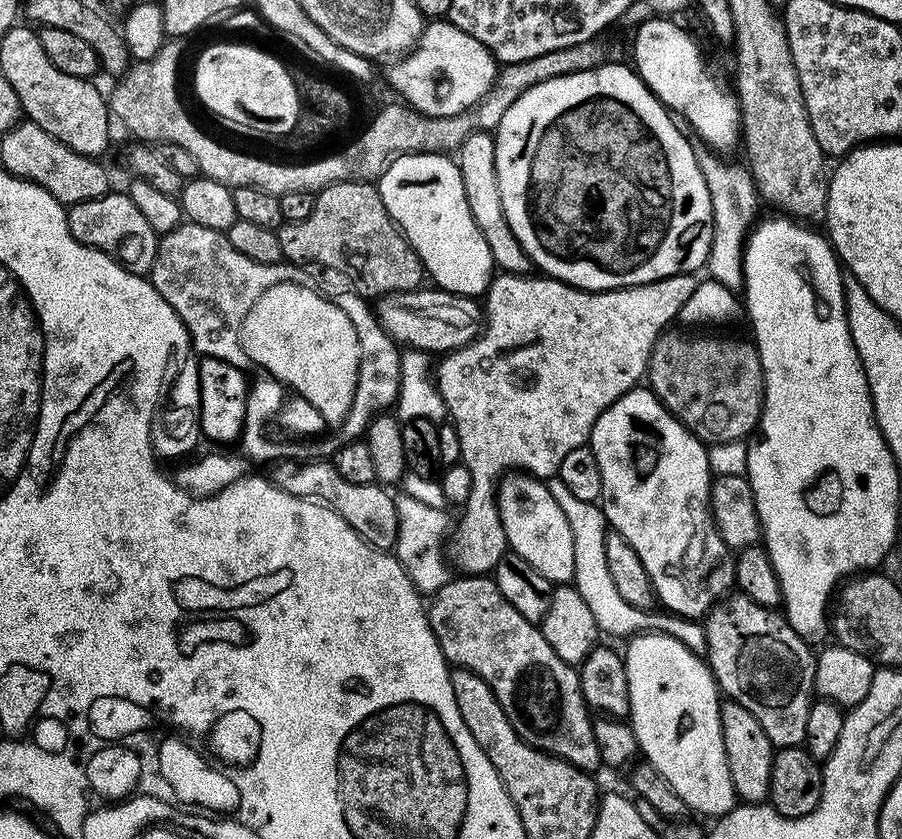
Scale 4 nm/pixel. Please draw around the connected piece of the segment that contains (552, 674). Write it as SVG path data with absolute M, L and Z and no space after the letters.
M460 574L457 577L457 580L456 577L448 579L446 586L431 593L426 604L428 621L444 659L449 665L478 674L478 678L494 690L506 718L531 748L565 760L586 773L595 773L595 768L601 767L600 751L598 742L594 742L593 713L582 698L579 671L573 665L562 662L562 658L550 650L550 642L546 642L539 627L522 618L522 614L518 614L518 610L502 598L502 590L498 590L491 575Z

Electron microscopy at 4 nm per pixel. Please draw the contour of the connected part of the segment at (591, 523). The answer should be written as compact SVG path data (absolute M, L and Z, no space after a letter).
M559 478L553 479L550 487L554 502L558 502L562 514L566 514L566 522L570 522L570 534L574 536L574 586L578 594L582 594L582 602L590 606L590 614L594 614L594 622L601 633L631 638L641 632L661 632L678 638L678 642L682 642L682 646L689 648L695 656L707 657L706 630L700 620L685 620L683 616L673 616L663 611L635 608L626 602L626 598L622 598L622 594L618 594L610 578L610 569L606 567L606 534L610 529L604 518L603 507L599 503L582 502L582 498L570 494L570 489Z

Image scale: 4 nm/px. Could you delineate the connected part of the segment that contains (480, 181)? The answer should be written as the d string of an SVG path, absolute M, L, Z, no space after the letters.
M479 130L472 132L460 144L454 159L462 174L462 186L466 190L466 206L470 206L470 214L474 214L474 222L478 230L482 230L482 238L486 238L486 246L490 246L493 265L501 273L513 276L531 273L534 268L532 260L522 250L502 210L502 193L498 190L498 170L496 169L495 135L492 132Z

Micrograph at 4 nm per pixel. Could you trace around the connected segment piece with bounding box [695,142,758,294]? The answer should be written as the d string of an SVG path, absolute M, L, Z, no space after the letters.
M703 142L697 143L695 150L702 178L706 178L706 190L710 190L712 207L712 241L706 272L711 279L717 280L722 287L728 289L729 293L736 294L744 286L744 245L757 219L756 184L752 180L752 173L743 163L727 164L724 158Z

